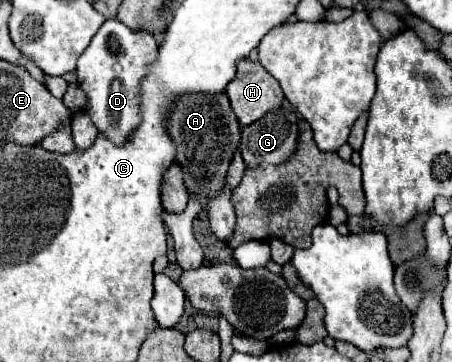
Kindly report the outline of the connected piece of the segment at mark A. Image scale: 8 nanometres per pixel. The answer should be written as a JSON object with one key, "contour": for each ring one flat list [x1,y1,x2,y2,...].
{"contour":[[204,93,196,97,180,97,180,101,176,101,168,117,168,135,176,145,176,161,184,171,184,183,188,193,194,193,202,201,210,201,224,189,226,183,230,185,230,189,234,189,240,183,246,169,246,164,238,151,240,123,232,113,226,93,220,93,220,97,204,97]]}

